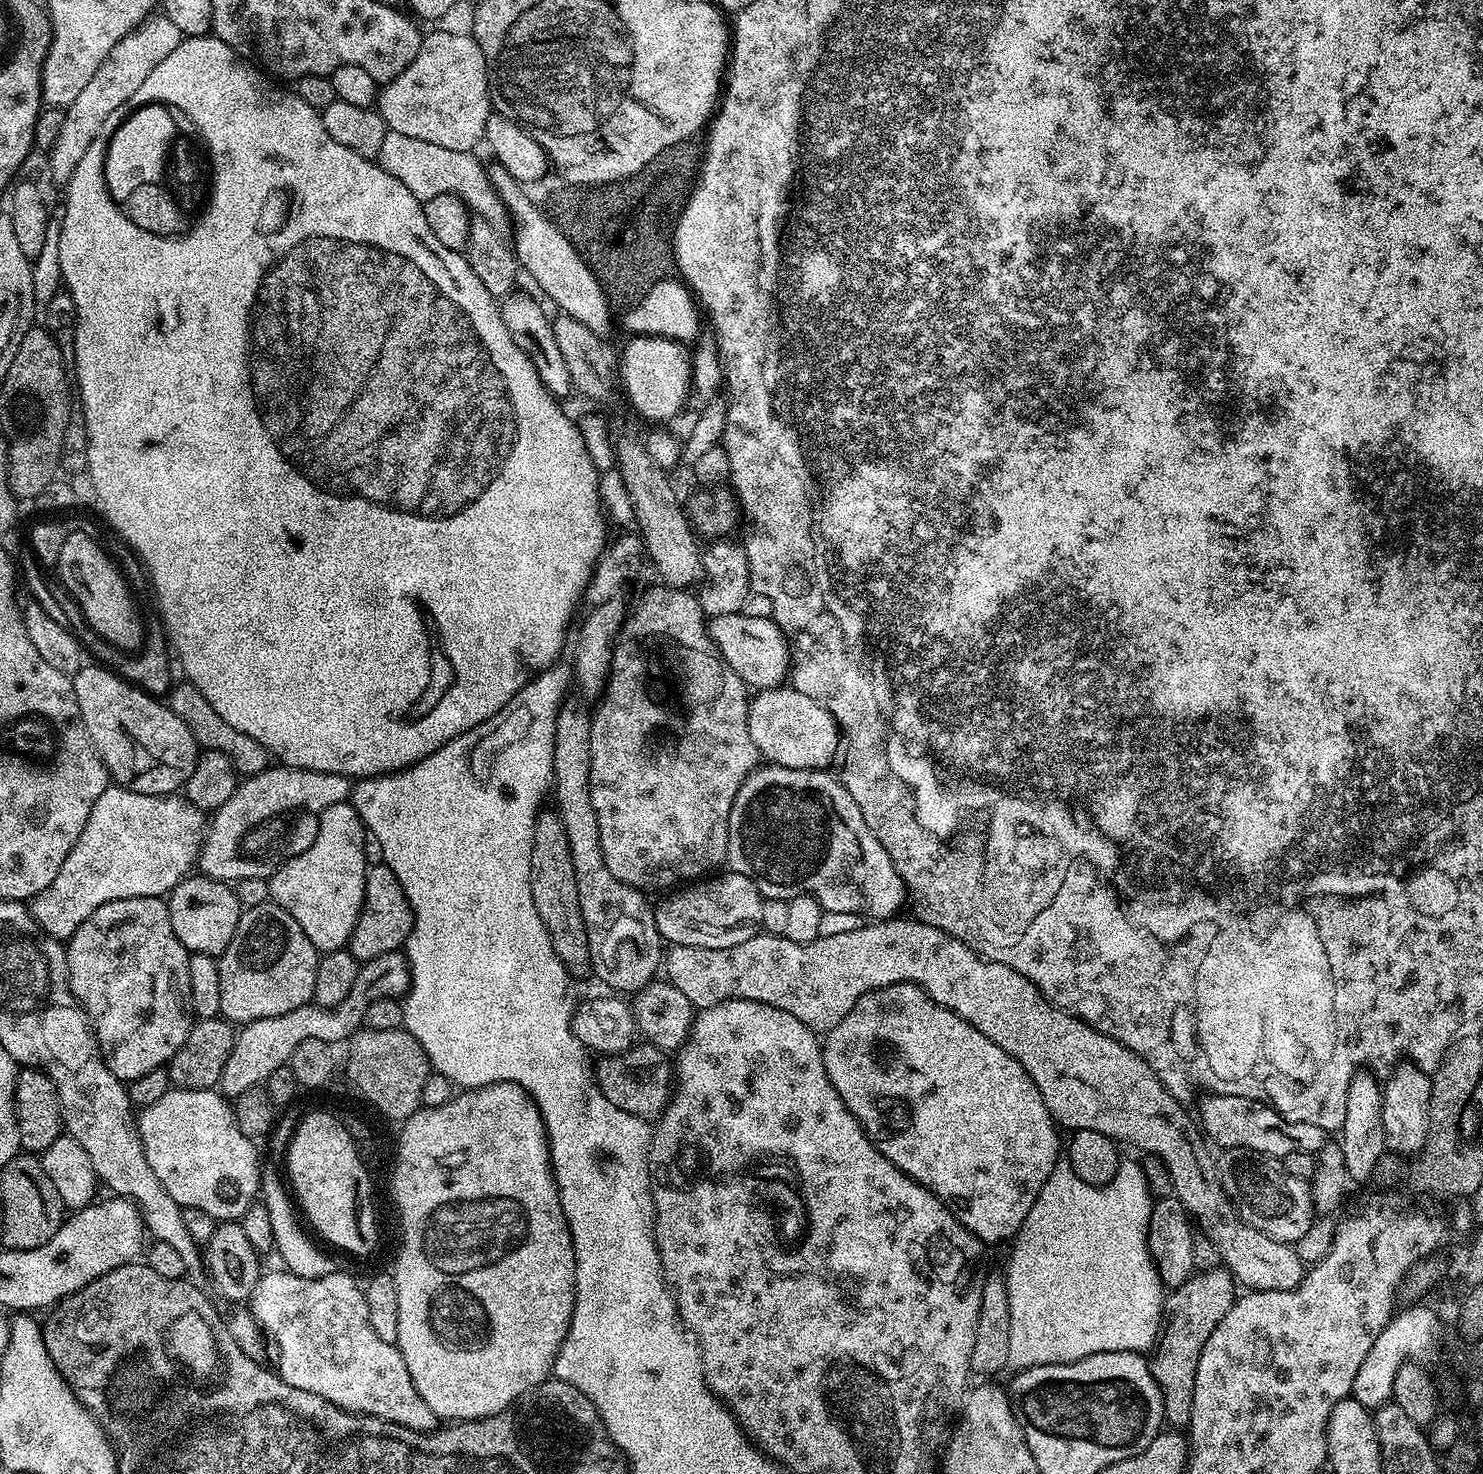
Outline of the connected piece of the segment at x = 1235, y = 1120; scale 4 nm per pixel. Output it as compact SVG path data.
M1208 1094L1205 1097L1200 1104L1198 1120L1205 1137L1213 1145L1220 1144L1221 1149L1248 1148L1265 1158L1283 1158L1295 1152L1315 1154L1322 1150L1326 1142L1323 1123L1307 1124L1301 1120L1288 1120L1263 1099L1219 1094Z

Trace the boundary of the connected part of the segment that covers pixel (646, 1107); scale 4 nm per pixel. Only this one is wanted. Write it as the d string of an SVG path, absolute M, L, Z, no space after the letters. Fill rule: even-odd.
M640 1042L619 1054L608 1054L594 1064L596 1085L600 1093L618 1110L634 1114L640 1120L655 1122L668 1107L674 1091L674 1064L666 1052L649 1042Z

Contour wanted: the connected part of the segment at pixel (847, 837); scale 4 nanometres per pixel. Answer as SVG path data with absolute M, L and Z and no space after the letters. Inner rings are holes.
M773 763L751 772L730 810L727 867L750 878L761 897L769 901L787 902L795 896L813 896L825 912L853 912L873 921L895 917L899 913L896 911L906 904L904 880L882 842L866 826L866 818L862 818L858 802L850 798L850 790L830 773L818 768L784 768Z

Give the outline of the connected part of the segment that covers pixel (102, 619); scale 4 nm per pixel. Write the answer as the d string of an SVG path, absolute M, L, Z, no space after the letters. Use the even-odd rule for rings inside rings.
M69 531L62 542L62 550L58 554L58 562L54 565L55 571L60 571L59 583L65 593L71 596L84 614L84 619L95 630L103 640L111 642L112 647L121 650L136 650L145 643L146 628L140 625L140 616L136 613L136 604L128 593L128 584L124 581L122 573L116 569L116 564L104 553L104 548L92 536L84 532Z

